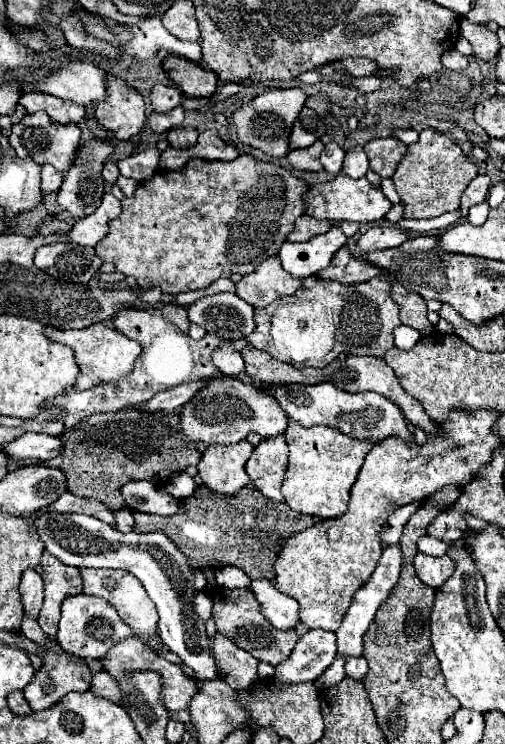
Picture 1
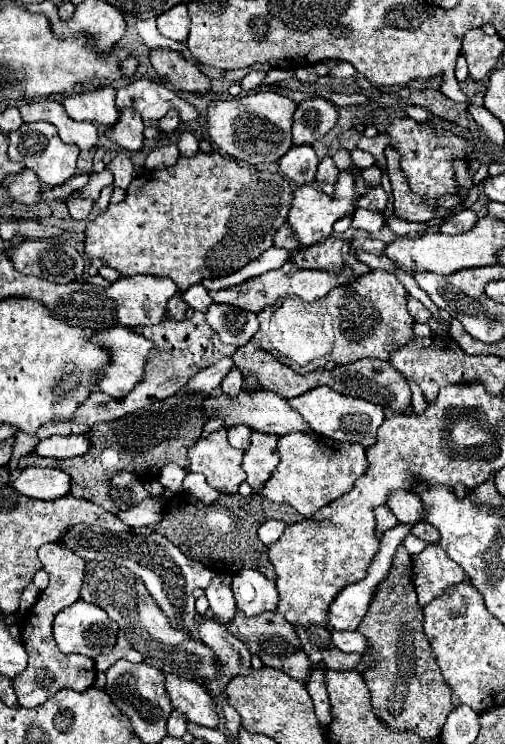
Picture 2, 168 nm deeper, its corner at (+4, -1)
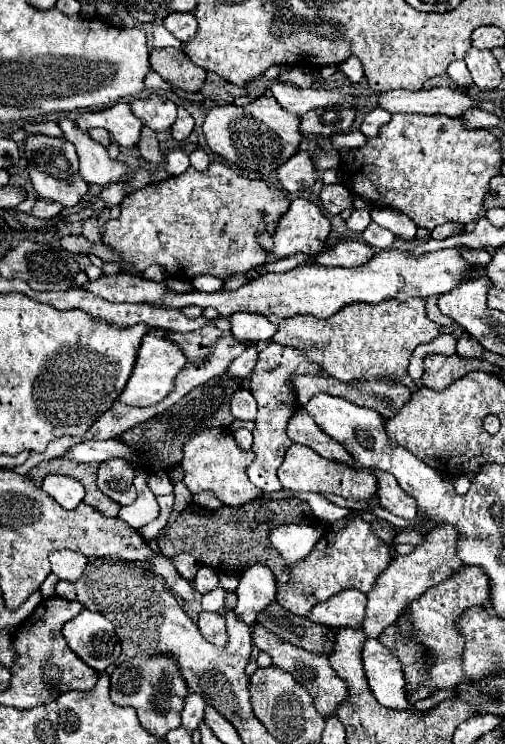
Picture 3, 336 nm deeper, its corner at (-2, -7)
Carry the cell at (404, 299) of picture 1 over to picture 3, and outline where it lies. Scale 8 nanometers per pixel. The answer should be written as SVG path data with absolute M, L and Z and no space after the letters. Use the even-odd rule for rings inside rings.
M426 298L426 316L432 320L432 322L436 322L438 326L452 326L454 322L452 322L452 318L448 318L448 316L444 316L442 312L440 312L440 308L438 308L438 298Z

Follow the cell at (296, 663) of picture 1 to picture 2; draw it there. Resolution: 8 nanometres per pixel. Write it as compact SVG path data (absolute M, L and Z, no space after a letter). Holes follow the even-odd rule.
M332 630L332 640L334 640L334 646L340 648L342 652L354 652L354 654L364 656L366 648L368 648L366 638L358 630L352 630L352 632L336 632L336 630Z

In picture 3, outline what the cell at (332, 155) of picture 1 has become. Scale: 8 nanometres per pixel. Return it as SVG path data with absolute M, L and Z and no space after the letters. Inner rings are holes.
M324 184L320 192L322 206L330 214L340 214L346 208L352 208L352 194L342 184Z

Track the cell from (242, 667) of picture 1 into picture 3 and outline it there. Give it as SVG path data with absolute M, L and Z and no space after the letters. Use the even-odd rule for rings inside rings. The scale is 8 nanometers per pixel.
M200 612L198 616L198 628L202 632L202 636L218 646L218 648L226 648L228 644L228 634L226 634L226 624L224 624L224 616L222 614L210 614L210 612Z

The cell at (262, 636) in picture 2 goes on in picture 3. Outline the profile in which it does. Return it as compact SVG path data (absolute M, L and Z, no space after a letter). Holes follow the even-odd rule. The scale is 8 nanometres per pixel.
M252 626L252 642L254 646L260 650L260 652L266 652L270 654L272 658L272 664L280 670L286 670L290 672L308 692L310 696L314 698L314 706L316 710L322 714L322 716L330 716L334 714L336 706L346 698L346 682L340 680L334 670L330 668L328 664L328 658L326 656L318 656L318 654L312 654L312 652L306 652L290 642L286 642L284 638L280 640L276 634L270 634L270 630L266 630L264 626Z

